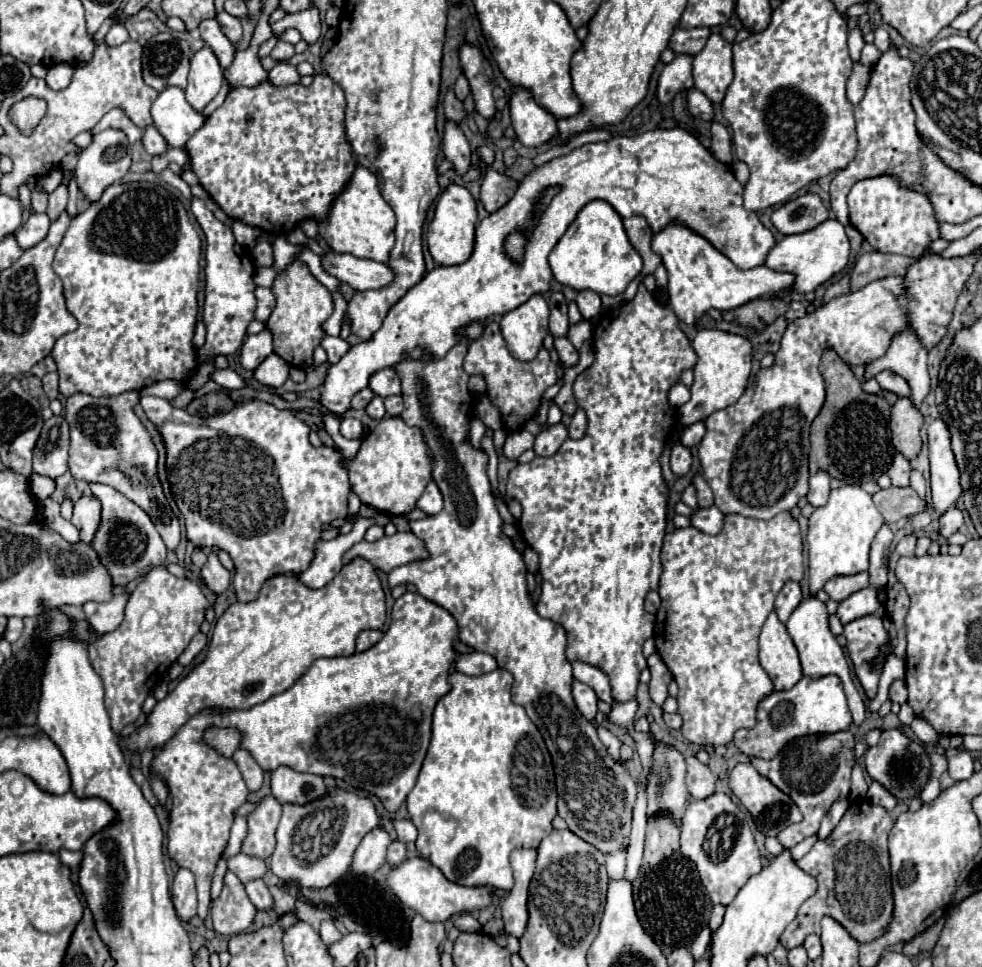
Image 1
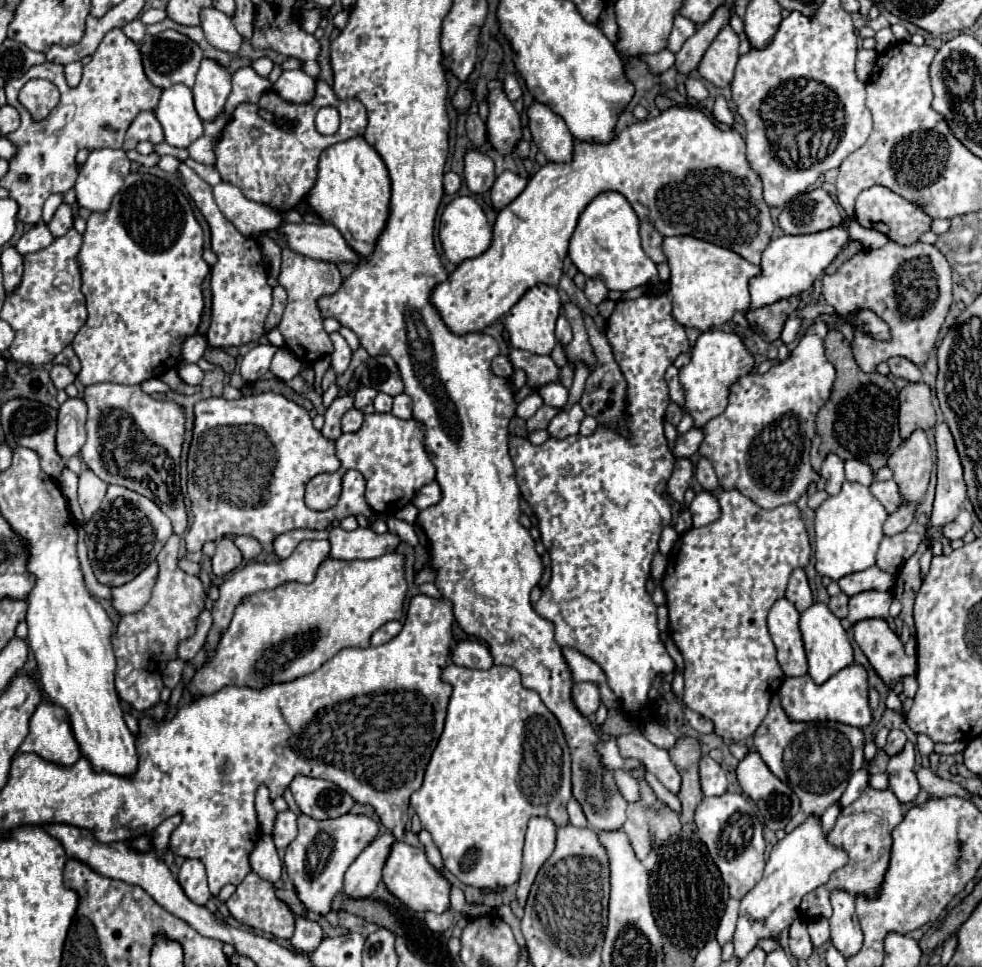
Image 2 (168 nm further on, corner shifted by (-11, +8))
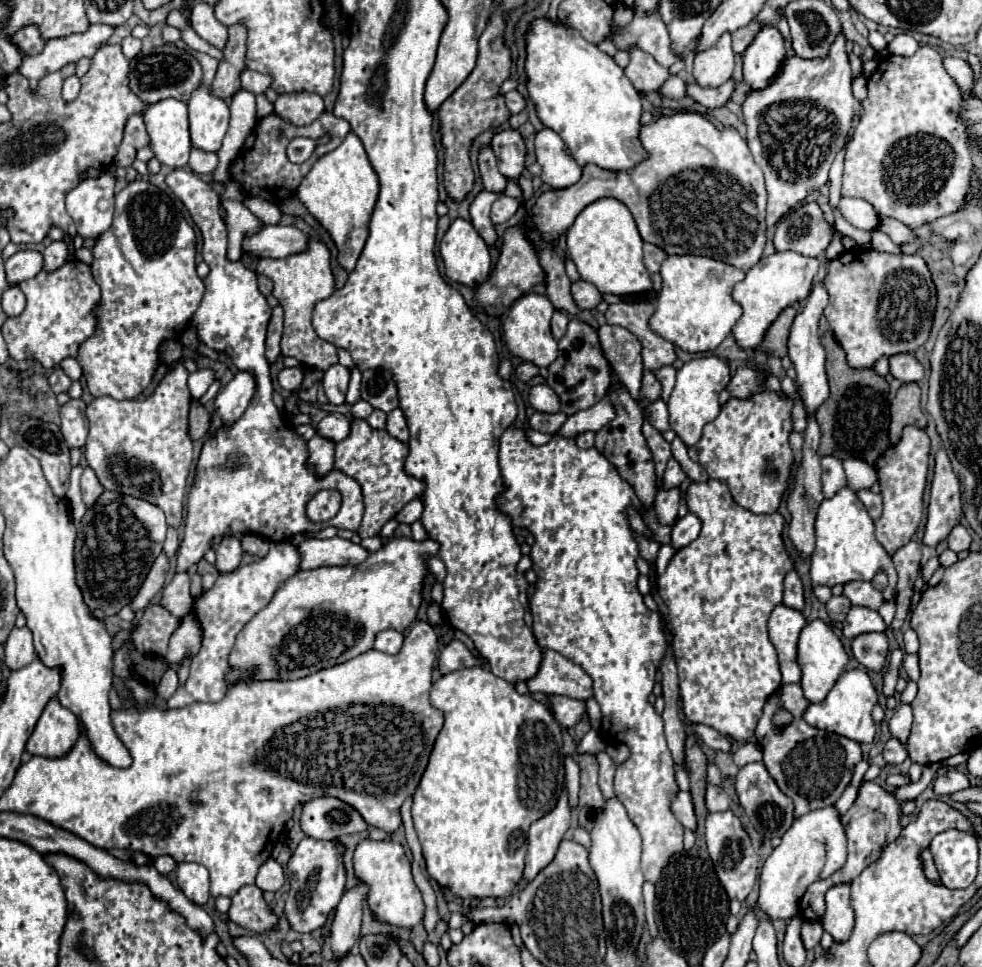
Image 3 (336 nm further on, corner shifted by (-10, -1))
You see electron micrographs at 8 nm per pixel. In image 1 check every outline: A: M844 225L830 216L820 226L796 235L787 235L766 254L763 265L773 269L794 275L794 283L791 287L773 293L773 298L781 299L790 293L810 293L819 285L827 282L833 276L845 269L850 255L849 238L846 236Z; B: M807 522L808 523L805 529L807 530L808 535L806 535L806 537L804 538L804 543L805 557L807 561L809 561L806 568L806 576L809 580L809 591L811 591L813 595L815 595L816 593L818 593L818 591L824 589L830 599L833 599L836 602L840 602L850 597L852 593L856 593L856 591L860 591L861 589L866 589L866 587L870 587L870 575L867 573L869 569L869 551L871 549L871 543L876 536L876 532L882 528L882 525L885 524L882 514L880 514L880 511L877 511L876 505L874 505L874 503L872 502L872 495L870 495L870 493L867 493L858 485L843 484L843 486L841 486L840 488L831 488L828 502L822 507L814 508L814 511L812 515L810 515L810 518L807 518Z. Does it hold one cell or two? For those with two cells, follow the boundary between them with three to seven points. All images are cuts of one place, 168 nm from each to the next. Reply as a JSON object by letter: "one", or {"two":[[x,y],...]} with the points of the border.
{"A":"one","B":{"two":[[867,571],[863,570],[854,574],[833,576],[823,585],[823,588]]}}

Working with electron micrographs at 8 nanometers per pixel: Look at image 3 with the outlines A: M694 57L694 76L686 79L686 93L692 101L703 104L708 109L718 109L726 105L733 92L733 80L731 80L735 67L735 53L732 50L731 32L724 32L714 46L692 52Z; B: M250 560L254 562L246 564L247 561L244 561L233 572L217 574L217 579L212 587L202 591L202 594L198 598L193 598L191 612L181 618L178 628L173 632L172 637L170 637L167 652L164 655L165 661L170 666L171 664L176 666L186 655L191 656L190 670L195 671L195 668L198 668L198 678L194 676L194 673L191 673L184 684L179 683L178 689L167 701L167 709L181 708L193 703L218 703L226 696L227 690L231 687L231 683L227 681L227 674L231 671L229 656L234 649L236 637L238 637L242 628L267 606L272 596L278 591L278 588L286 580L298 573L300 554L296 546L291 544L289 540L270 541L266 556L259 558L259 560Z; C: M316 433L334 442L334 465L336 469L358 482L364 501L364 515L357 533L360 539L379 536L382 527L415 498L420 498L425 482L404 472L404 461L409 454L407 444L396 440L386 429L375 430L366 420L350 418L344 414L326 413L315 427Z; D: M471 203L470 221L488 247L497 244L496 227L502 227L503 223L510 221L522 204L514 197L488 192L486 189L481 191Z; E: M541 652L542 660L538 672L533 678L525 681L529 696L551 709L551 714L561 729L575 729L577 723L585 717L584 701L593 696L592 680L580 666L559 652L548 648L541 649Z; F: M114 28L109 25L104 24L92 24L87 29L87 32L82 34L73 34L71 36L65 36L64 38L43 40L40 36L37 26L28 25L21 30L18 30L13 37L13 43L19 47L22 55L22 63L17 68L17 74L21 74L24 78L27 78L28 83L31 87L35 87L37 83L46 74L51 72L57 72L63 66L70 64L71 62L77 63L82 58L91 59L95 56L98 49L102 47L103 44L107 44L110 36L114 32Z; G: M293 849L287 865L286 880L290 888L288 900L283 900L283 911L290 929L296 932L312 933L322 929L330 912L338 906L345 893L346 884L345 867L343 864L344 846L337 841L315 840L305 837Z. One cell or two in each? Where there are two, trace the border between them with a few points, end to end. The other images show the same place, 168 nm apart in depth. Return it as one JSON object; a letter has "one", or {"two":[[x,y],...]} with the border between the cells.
{"A":{"two":[[690,79],[702,86],[713,87],[730,79]]},"B":{"two":[[189,614],[196,620],[201,630],[199,648],[191,657]]},"C":{"two":[[351,418],[349,433],[335,443]]},"D":{"two":[[498,194],[491,203],[489,216],[491,221],[497,226]]},"E":{"two":[[529,693],[531,691],[544,691],[551,694],[567,695],[583,701]]},"F":{"two":[[46,41],[43,48],[37,53],[23,55]]},"G":"one"}

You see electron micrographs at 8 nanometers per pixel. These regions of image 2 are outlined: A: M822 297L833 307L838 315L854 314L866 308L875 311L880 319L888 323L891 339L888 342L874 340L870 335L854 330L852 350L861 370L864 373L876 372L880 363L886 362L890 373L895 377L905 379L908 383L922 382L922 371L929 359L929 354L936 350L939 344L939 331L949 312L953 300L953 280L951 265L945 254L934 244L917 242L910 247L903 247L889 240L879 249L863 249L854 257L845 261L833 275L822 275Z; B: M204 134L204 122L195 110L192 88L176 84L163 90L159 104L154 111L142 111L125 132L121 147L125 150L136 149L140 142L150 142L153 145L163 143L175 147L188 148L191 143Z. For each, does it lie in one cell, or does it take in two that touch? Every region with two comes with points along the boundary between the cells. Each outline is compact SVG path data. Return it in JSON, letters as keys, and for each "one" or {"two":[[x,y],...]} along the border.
{"A":{"two":[[885,361],[894,355],[904,356],[920,367]]},"B":{"two":[[154,111],[160,126],[165,140]]}}

